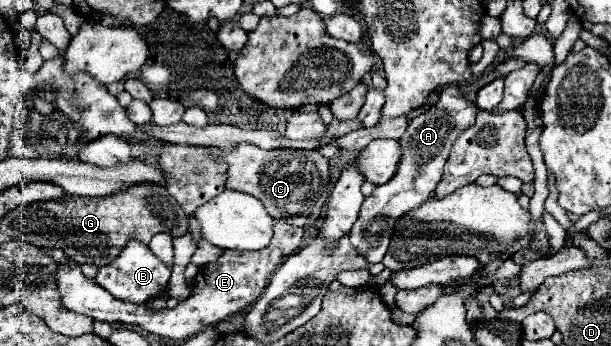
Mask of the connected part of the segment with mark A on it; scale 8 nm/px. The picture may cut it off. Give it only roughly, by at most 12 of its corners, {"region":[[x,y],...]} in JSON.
{"region":[[446,86],[400,138],[394,178],[348,234],[382,262],[394,222],[434,194],[476,104]]}

